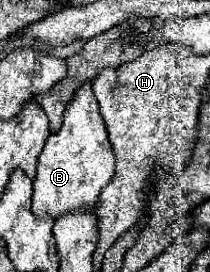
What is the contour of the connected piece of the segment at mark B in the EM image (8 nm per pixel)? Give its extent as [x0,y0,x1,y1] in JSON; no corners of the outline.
[32,83,114,219]

